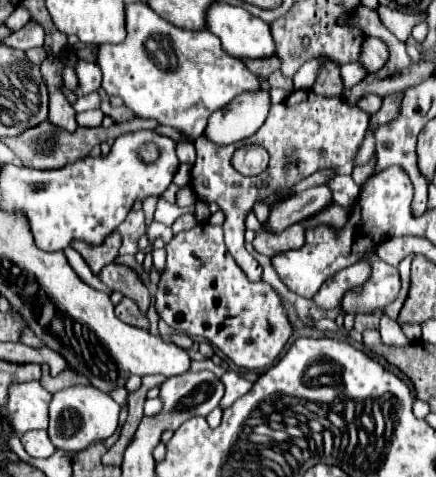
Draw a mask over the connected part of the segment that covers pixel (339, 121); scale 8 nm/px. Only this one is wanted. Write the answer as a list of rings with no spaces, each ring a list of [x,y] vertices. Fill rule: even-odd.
[[[296,90],[286,100],[270,108],[262,128],[246,142],[238,142],[232,146],[218,146],[210,140],[204,140],[204,136],[200,136],[194,142],[198,158],[192,166],[190,186],[196,192],[196,196],[202,196],[202,200],[218,202],[220,210],[226,216],[222,224],[226,248],[234,256],[242,272],[248,276],[248,280],[258,282],[262,274],[260,264],[244,248],[244,230],[246,230],[244,218],[246,212],[252,210],[252,204],[256,200],[264,200],[268,204],[276,200],[274,190],[286,190],[306,176],[330,168],[334,170],[334,178],[330,180],[330,188],[334,190],[334,200],[340,202],[340,206],[344,206],[346,210],[350,210],[360,192],[360,188],[352,180],[354,158],[362,146],[368,122],[370,116],[364,110],[360,110],[358,106],[348,106],[342,98],[324,98],[310,90]],[[244,144],[260,144],[268,150],[270,164],[262,174],[244,176],[232,166],[234,150]]]

